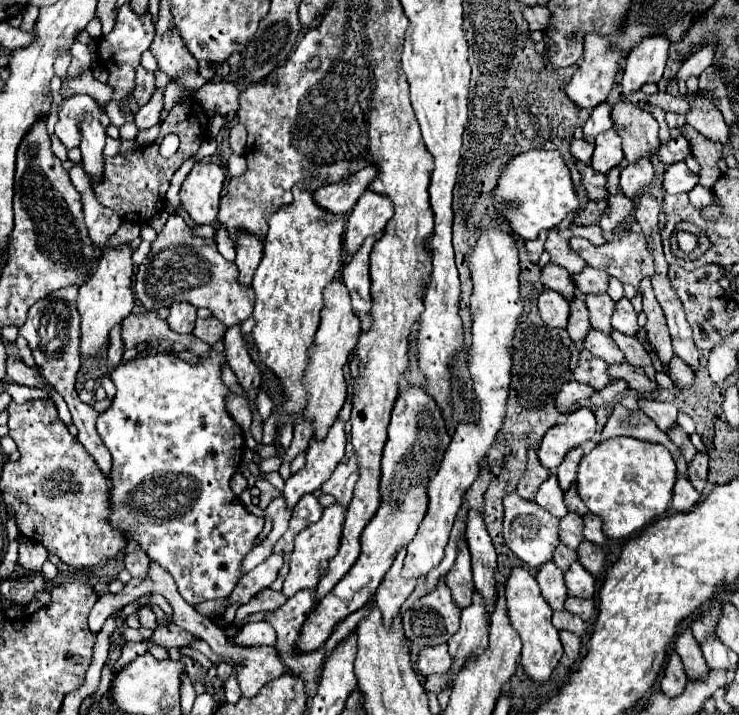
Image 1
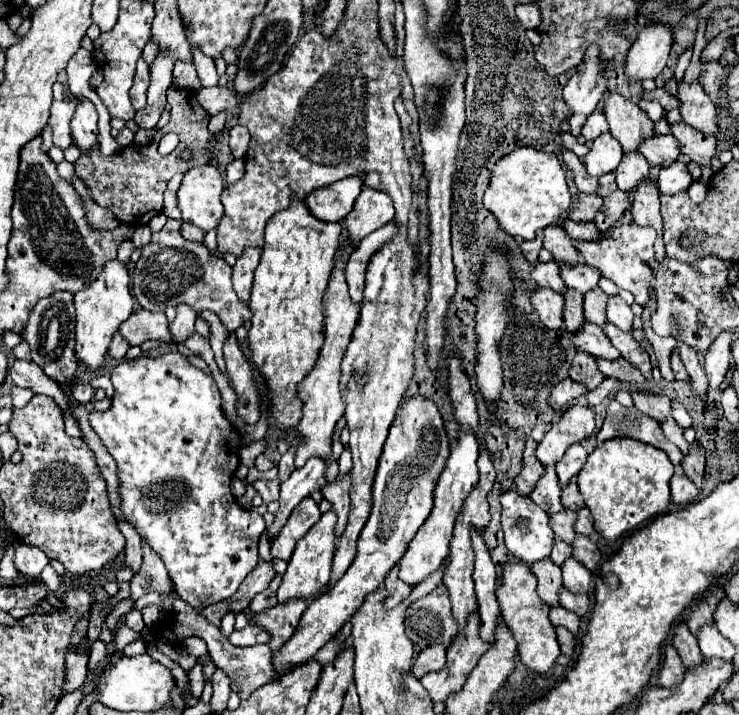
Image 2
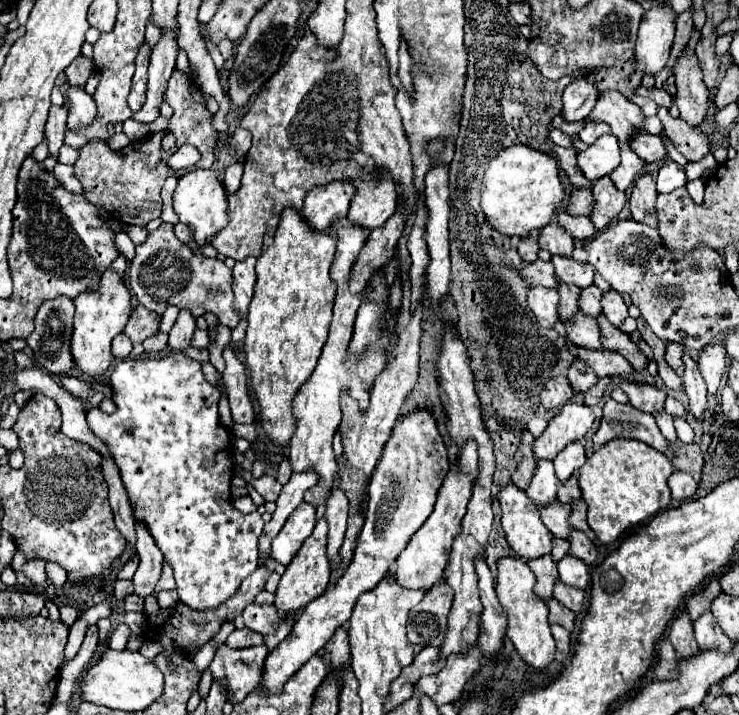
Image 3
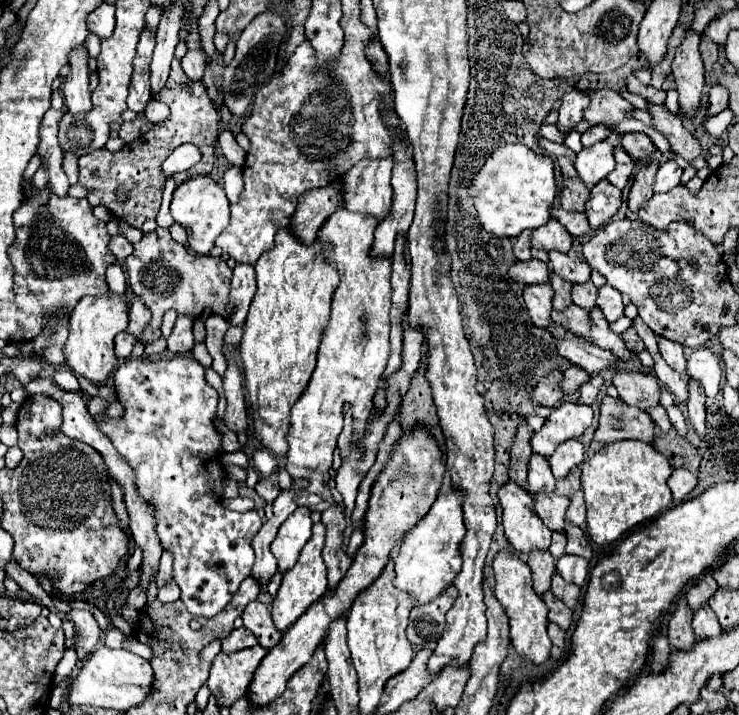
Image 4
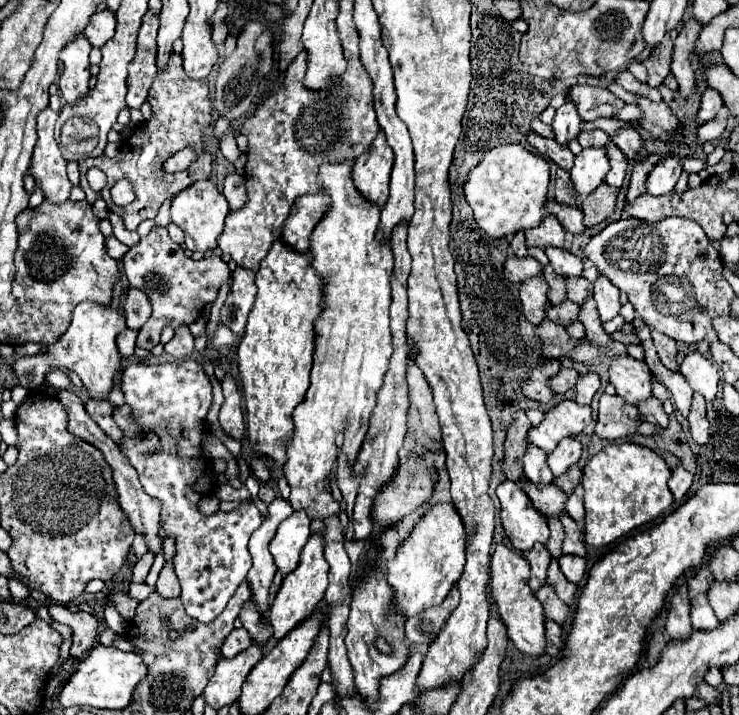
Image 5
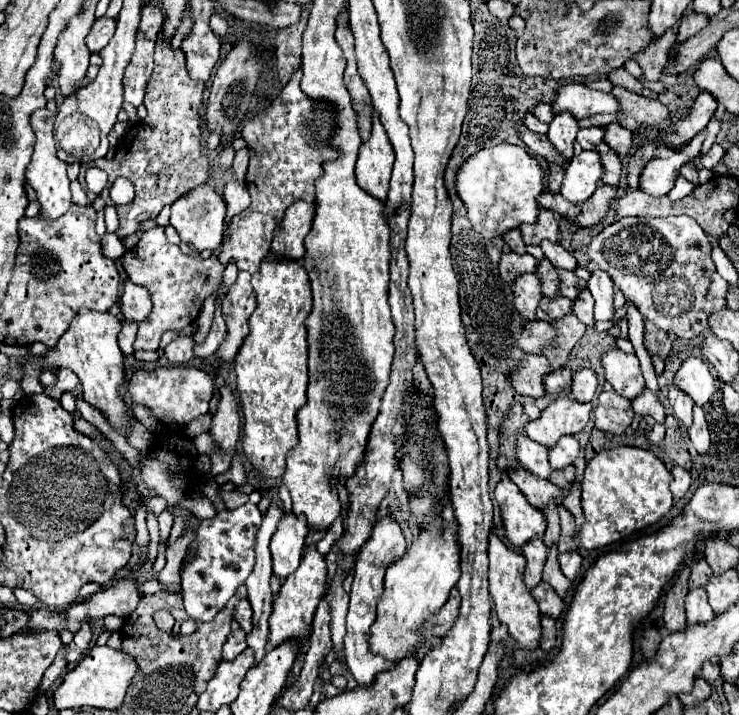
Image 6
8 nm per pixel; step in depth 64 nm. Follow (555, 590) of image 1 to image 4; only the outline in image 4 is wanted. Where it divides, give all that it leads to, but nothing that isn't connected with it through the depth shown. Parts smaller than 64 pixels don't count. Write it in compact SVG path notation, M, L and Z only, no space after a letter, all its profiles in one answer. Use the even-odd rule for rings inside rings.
M532 552L528 556L528 566L532 568L534 574L534 592L538 596L546 594L550 590L550 582L556 570L556 562L550 552Z

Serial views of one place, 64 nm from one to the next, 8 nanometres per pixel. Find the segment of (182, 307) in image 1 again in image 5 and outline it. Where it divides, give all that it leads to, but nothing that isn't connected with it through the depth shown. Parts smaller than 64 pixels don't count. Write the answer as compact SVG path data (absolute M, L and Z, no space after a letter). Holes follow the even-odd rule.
M186 324L178 326L174 332L174 338L164 346L166 354L174 356L174 358L184 358L190 356L194 352L194 336L190 332L190 328Z

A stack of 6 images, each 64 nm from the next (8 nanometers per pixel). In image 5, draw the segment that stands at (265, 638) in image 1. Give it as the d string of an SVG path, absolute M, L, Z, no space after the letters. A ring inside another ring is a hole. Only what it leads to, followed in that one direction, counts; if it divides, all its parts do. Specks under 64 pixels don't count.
M238 628L238 630L232 630L228 634L228 638L224 640L222 644L222 656L226 658L234 658L238 652L250 648L254 644L252 636L246 632L246 628Z

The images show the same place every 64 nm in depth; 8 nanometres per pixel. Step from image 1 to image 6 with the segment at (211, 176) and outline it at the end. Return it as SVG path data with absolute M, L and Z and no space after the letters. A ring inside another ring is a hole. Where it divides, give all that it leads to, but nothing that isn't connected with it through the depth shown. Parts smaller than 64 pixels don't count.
M200 184L192 188L186 196L178 198L172 204L170 224L178 230L184 244L192 244L198 252L202 250L216 250L222 244L224 236L224 218L226 218L226 202L224 198L208 184Z

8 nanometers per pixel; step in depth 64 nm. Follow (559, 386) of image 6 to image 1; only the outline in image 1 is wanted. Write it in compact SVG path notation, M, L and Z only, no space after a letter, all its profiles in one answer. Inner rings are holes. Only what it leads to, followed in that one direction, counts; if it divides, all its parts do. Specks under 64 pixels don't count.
M582 348L580 352L580 364L574 372L574 380L582 382L582 384L590 384L596 390L606 388L614 378L608 374L608 364L604 364L602 360L598 360L596 356L592 356L590 352L586 352Z

